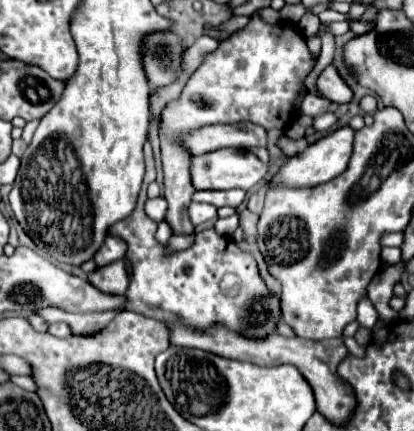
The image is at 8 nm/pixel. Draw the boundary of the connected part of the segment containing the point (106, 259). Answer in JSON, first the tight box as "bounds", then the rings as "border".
{"bounds":[94,236,126,266],"border":[[[108,236],[108,238],[104,240],[104,246],[100,246],[100,250],[94,254],[94,260],[96,260],[98,266],[106,266],[106,264],[110,264],[110,262],[122,260],[122,258],[124,258],[124,252],[126,252],[124,240],[114,238],[114,236]]]}

